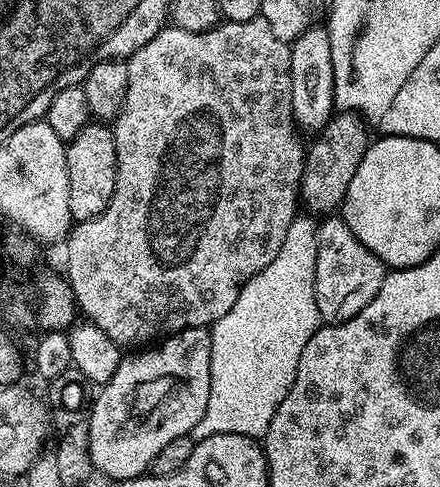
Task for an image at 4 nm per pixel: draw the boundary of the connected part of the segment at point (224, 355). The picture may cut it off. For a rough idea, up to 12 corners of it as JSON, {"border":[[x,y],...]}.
{"border":[[317,225],[210,328],[190,433],[262,438],[321,325]]}

